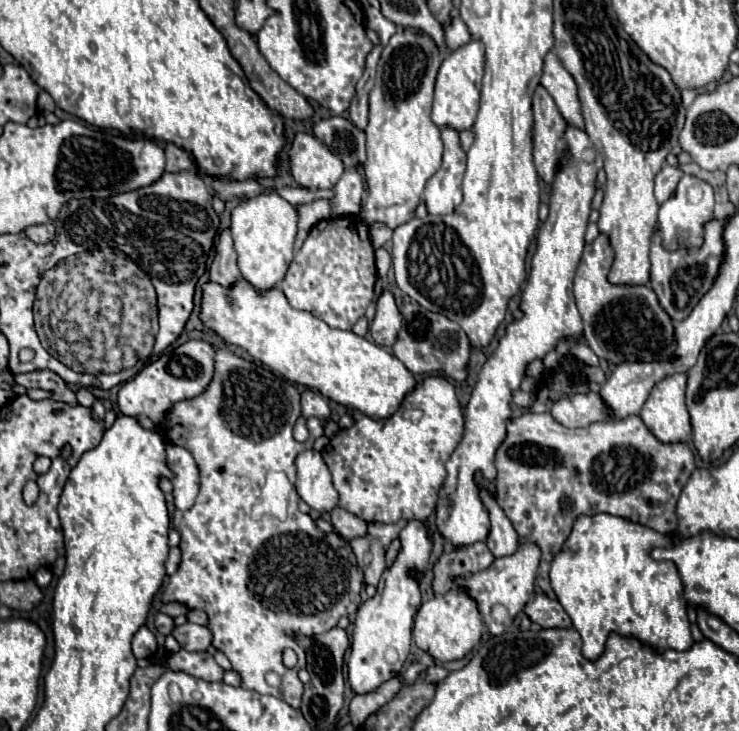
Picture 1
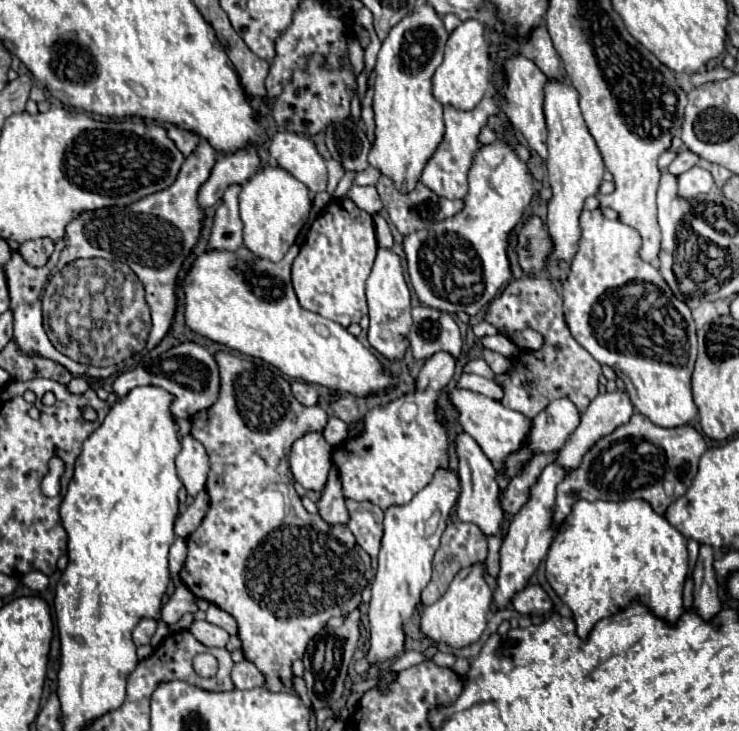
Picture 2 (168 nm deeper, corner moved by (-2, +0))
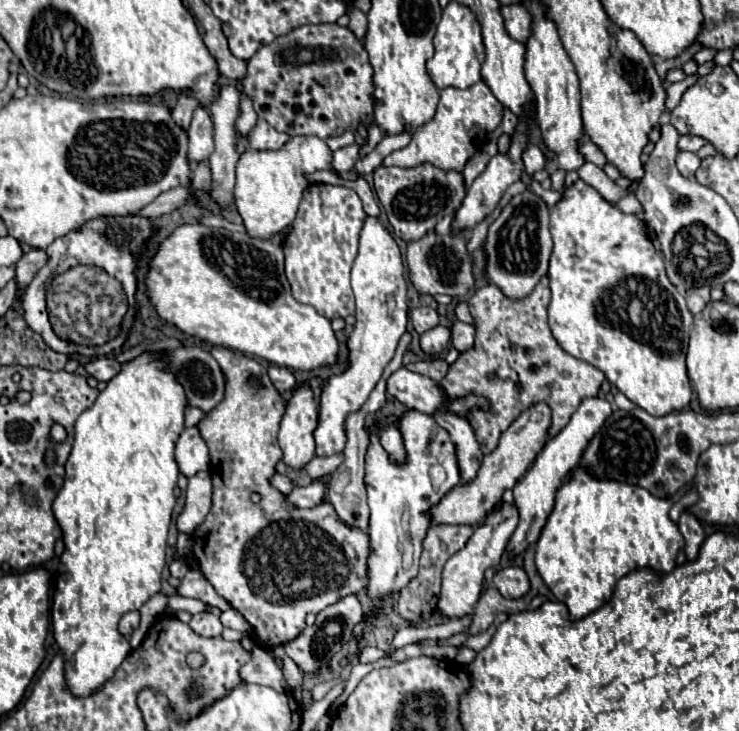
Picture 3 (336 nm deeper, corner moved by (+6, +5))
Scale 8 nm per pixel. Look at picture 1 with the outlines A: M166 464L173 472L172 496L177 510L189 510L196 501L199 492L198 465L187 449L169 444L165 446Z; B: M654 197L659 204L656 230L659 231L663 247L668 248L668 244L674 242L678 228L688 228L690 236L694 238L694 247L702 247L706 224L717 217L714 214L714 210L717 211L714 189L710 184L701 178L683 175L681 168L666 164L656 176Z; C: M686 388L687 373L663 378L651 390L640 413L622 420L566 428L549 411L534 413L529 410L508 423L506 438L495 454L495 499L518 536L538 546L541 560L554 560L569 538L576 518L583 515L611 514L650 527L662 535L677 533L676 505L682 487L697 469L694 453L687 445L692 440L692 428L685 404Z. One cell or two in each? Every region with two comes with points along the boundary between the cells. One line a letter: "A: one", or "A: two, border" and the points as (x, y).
A: one
B: two, border (683, 175), (677, 182), (673, 192), (659, 205)
C: two, border (637, 415), (644, 425), (663, 443), (686, 443)

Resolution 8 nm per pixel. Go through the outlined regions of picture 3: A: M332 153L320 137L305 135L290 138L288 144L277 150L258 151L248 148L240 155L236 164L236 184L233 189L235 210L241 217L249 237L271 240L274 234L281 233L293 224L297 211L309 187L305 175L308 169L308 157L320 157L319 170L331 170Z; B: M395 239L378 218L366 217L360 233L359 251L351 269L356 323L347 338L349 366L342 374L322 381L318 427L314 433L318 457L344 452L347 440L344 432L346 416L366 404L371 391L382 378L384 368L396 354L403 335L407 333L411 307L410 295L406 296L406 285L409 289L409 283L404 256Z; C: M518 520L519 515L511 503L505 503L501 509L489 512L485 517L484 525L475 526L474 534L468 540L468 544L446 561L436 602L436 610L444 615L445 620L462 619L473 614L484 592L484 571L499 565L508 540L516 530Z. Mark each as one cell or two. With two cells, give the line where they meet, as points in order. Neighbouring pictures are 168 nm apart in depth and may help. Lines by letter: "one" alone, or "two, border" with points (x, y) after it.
A: one
B: one
C: one

